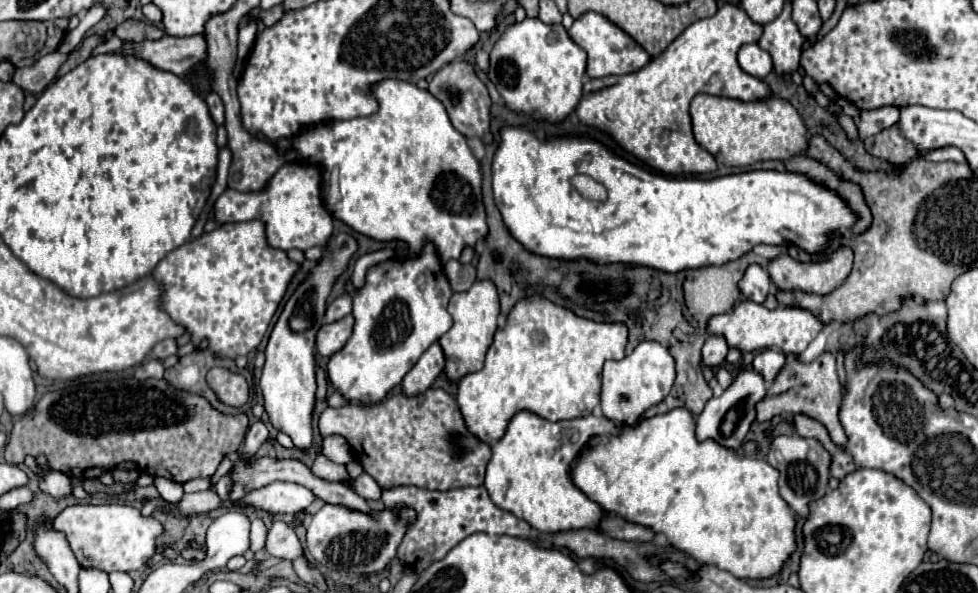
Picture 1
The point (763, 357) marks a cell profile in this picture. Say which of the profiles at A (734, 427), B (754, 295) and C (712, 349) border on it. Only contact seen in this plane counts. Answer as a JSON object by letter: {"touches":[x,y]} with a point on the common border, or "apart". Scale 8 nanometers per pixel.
{"A":{"touches":[759,375]},"B":"apart","C":"apart"}

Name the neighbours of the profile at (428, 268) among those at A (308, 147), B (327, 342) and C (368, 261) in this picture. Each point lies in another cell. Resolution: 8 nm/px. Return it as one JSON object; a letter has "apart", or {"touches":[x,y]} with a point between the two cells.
{"A":{"touches":[422,251]},"B":{"touches":[348,337]},"C":{"touches":[370,268]}}

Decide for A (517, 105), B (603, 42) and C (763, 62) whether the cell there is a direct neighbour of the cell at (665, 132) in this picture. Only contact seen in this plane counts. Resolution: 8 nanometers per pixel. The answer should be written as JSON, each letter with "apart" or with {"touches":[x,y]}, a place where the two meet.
{"A":{"touches":[582,97]},"B":{"touches":[620,74]},"C":{"touches":[740,65]}}

